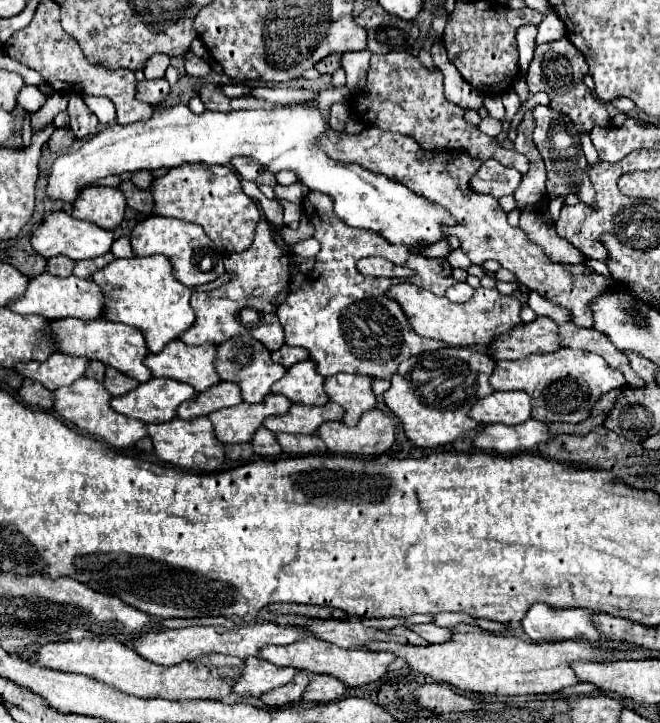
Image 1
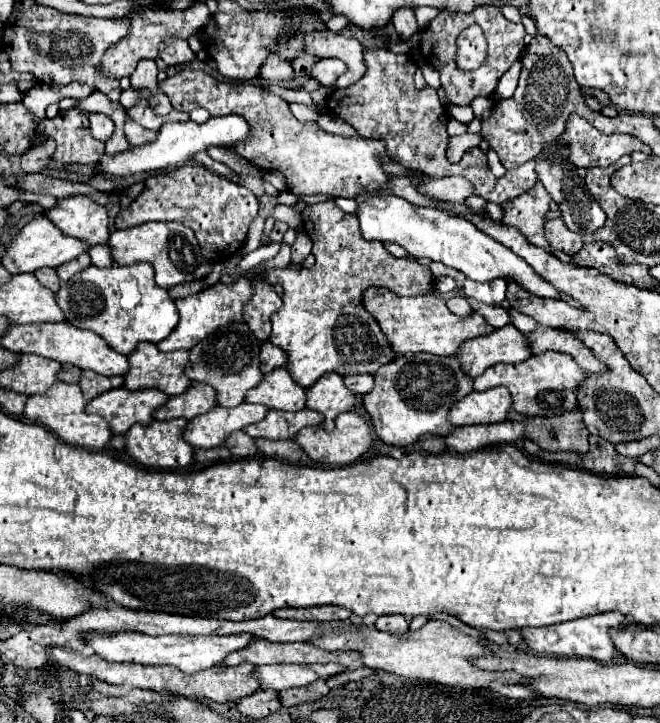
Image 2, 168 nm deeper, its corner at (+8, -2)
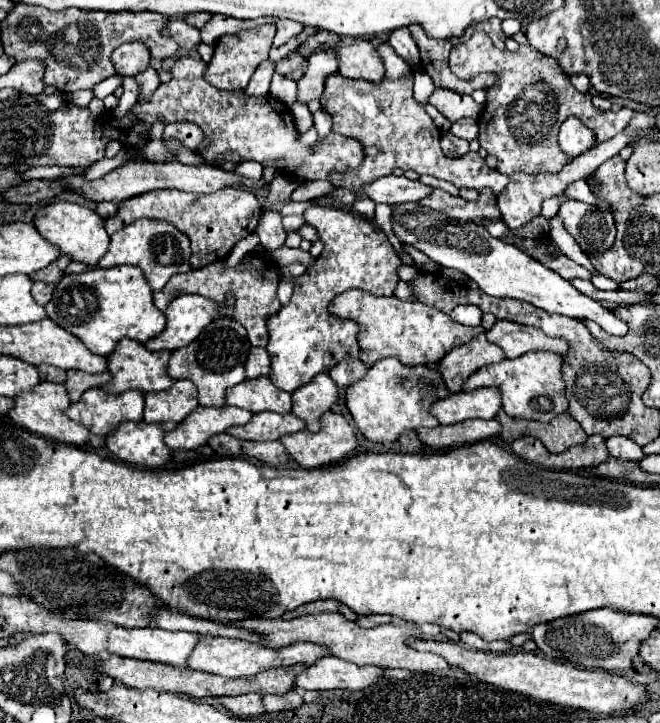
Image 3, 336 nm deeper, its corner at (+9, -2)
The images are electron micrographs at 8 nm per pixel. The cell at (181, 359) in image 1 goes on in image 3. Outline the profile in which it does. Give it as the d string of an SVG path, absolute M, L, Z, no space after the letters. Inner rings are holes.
M124 338L118 342L118 346L114 348L114 352L108 356L108 372L112 374L112 380L108 384L102 386L104 392L112 392L112 394L122 394L128 390L140 390L140 388L158 388L160 390L168 390L174 380L168 376L166 368L168 368L168 360L170 360L170 352L168 350L160 350L160 352L150 352L146 350L140 342Z

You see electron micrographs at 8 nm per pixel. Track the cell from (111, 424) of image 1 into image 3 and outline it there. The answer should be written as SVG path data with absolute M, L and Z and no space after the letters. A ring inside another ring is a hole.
M40 382L40 384L36 384L34 388L24 390L24 392L22 392L20 396L16 396L14 400L16 400L16 404L14 404L14 408L10 410L8 416L10 416L18 426L22 426L22 428L26 428L26 430L30 430L30 432L34 432L34 434L38 434L38 436L54 438L54 440L64 442L64 444L74 444L74 446L84 446L84 444L88 444L88 428L84 428L84 424L78 424L78 422L70 420L70 418L64 414L66 408L72 404L72 402L68 402L68 390L64 388L64 384Z

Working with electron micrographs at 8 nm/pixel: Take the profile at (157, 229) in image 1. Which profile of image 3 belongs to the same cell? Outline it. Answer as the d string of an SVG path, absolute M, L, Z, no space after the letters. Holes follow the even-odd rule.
M136 220L122 228L120 232L110 236L110 248L108 252L100 258L98 266L100 268L112 268L120 264L132 264L142 268L144 276L148 278L148 284L152 290L164 288L164 284L174 276L174 274L184 274L190 272L190 240L184 236L180 230L176 230L172 224L166 220Z

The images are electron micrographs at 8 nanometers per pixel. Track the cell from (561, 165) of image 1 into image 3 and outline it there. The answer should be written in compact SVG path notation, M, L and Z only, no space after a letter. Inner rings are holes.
M562 200L558 216L582 250L602 252L612 246L616 228L610 212L578 200Z

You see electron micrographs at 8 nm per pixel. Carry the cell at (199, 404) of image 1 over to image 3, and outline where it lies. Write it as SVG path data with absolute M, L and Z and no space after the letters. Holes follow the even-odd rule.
M176 380L170 390L144 394L144 420L146 422L182 422L198 408L196 386L190 380Z

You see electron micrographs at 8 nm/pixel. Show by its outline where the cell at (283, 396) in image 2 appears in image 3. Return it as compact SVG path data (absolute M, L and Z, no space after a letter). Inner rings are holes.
M268 376L246 380L226 392L226 404L246 408L250 412L278 412L288 414L292 410L292 394L276 388Z

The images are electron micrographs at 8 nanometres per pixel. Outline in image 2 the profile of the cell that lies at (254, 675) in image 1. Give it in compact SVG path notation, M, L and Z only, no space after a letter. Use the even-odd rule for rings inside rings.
M277 664L257 666L255 676L261 680L261 688L303 688L315 680L329 680L335 674L343 674L349 668L341 664Z

